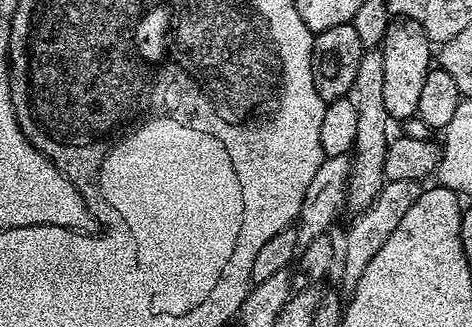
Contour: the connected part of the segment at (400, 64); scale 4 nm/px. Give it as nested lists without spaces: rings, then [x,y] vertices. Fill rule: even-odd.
[[[394,16],[387,27],[387,35],[379,46],[383,55],[383,104],[394,122],[404,123],[416,114],[423,79],[427,79],[431,62],[431,44],[420,20]]]

